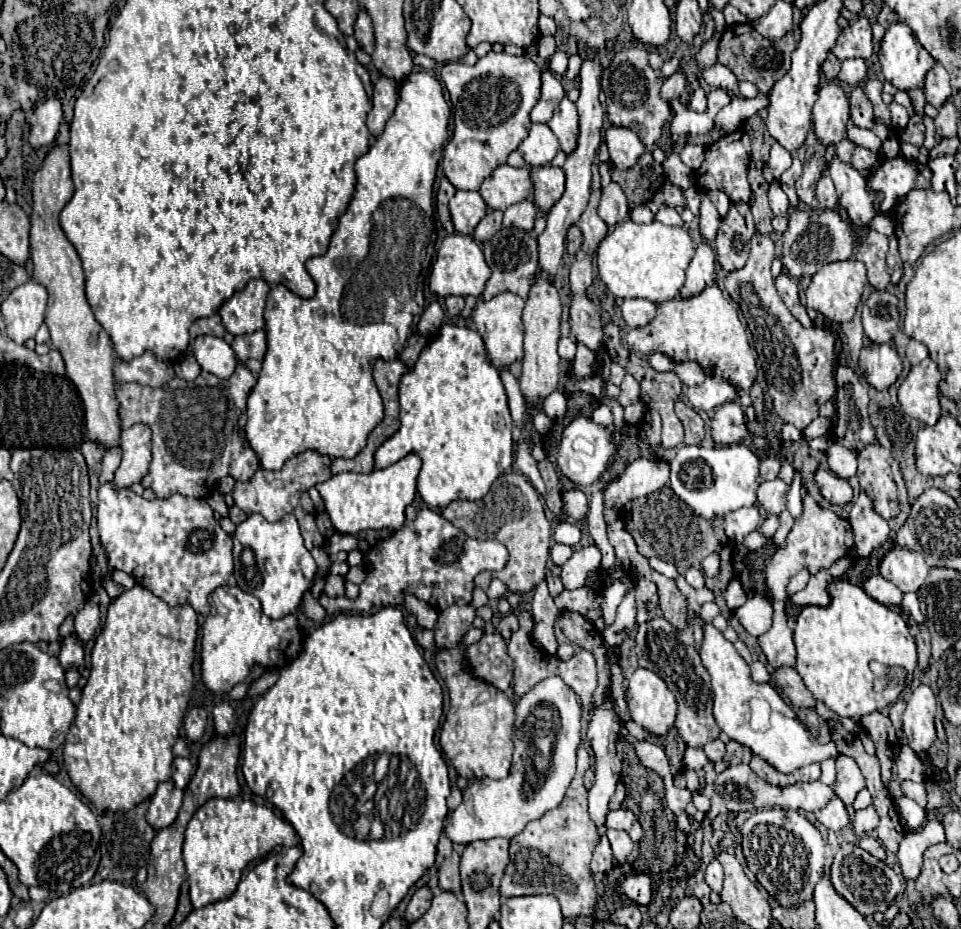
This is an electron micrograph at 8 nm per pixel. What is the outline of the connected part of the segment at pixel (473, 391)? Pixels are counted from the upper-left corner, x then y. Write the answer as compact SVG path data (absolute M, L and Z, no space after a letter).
M455 324L441 326L439 336L423 348L415 368L403 374L399 384L399 402L401 428L377 448L375 468L387 468L405 458L409 452L417 454L423 460L417 490L429 506L445 508L453 500L481 500L489 492L493 480L511 468L513 420L507 406L507 394L499 370L485 356L485 344L479 332L459 328Z

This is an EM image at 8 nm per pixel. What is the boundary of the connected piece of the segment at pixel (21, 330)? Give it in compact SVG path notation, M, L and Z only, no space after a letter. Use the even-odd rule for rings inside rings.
M29 280L17 286L1 304L1 314L7 326L7 334L13 342L25 344L33 338L43 324L47 306L47 290L43 284Z

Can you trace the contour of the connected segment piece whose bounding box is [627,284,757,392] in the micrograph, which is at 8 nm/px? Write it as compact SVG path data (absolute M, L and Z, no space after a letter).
M717 284L707 286L699 296L693 298L673 298L661 302L657 306L657 316L647 326L627 332L627 344L633 352L643 356L661 352L673 362L697 362L705 374L721 376L745 392L751 388L757 376L757 366L745 328Z

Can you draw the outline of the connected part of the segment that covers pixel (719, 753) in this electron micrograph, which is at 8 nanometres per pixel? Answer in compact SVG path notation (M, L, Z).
M719 738L709 740L709 742L703 746L703 750L705 750L705 754L707 754L707 758L709 758L711 762L717 762L717 760L721 760L721 758L725 756L725 744L723 744Z

